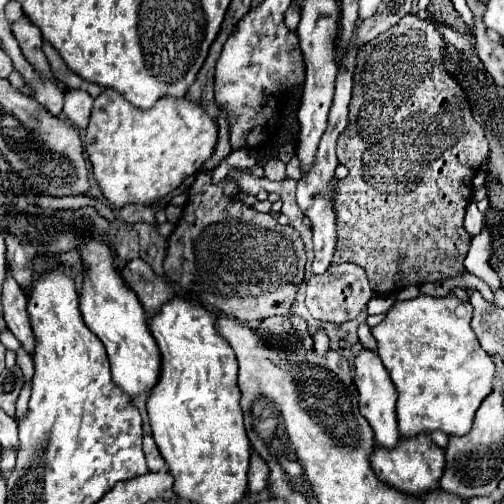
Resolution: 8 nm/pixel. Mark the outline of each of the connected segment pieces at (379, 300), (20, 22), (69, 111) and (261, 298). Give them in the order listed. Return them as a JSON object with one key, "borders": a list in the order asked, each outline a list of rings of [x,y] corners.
{"borders":[[[[372,296],[368,302],[368,314],[388,312],[394,302],[396,302],[396,296]]],[[[22,16],[18,18],[14,24],[12,24],[12,32],[26,56],[26,60],[38,70],[42,72],[44,76],[50,76],[50,66],[46,62],[46,56],[42,52],[42,32],[28,20],[28,16]]],[[[66,88],[64,90],[64,114],[66,114],[66,118],[78,128],[86,128],[90,112],[92,112],[92,102],[94,100],[86,90]]],[[[198,172],[190,188],[190,200],[184,208],[176,230],[168,238],[168,252],[164,272],[170,280],[178,282],[182,290],[198,298],[204,306],[242,322],[260,322],[266,316],[288,316],[290,306],[304,276],[304,244],[292,226],[280,226],[270,214],[260,214],[252,206],[234,202],[230,196],[238,192],[232,180],[218,184],[210,182],[210,172]]]]}

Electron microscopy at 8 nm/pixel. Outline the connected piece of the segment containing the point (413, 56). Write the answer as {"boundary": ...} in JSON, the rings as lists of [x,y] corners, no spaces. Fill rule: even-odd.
{"boundary":[[[408,14],[388,32],[382,32],[370,44],[362,46],[358,52],[358,64],[354,72],[354,90],[352,90],[352,100],[350,100],[350,126],[338,138],[338,160],[340,164],[348,168],[348,176],[344,180],[338,180],[336,194],[334,194],[336,232],[338,232],[334,262],[336,264],[352,262],[352,264],[362,266],[372,284],[372,292],[376,294],[390,294],[390,292],[394,294],[406,286],[420,286],[424,282],[436,282],[448,276],[456,276],[458,272],[464,270],[464,258],[472,240],[468,232],[464,230],[462,220],[464,220],[466,206],[472,200],[472,178],[476,176],[484,158],[488,156],[488,140],[484,136],[484,130],[472,118],[470,104],[460,84],[442,66],[442,56],[446,56],[442,44],[444,40],[430,20],[422,20],[416,14]]]}

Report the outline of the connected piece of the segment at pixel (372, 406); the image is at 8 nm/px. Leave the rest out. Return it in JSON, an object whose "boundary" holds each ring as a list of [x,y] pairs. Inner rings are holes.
{"boundary":[[[364,348],[360,354],[356,354],[354,360],[354,384],[358,388],[358,404],[360,404],[360,412],[362,416],[368,420],[368,424],[374,430],[376,442],[384,448],[392,448],[398,442],[398,424],[396,424],[396,388],[384,368],[384,364],[378,360],[378,354]]]}

